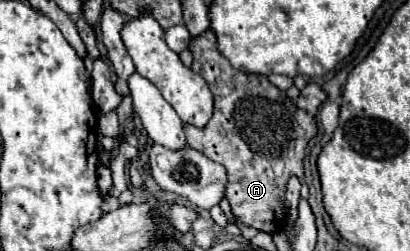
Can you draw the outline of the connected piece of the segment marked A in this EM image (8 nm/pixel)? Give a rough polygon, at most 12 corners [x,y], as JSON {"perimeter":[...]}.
{"perimeter":[[215,31],[189,45],[215,113],[187,143],[227,169],[227,201],[277,233],[317,121]]}

